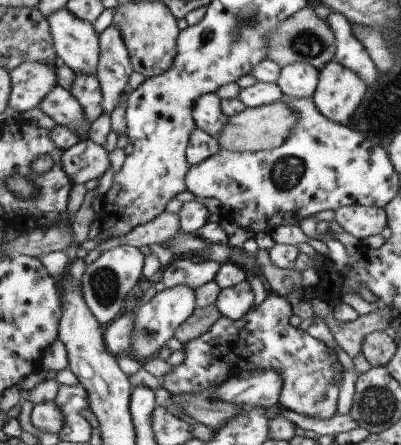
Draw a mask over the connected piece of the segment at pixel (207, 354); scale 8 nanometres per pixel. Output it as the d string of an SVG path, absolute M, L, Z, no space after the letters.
M271 291L259 306L254 306L242 319L231 320L222 316L208 333L183 345L183 349L180 351L185 355L184 361L160 378L160 385L172 396L197 394L222 385L238 373L253 372L255 368L264 368L265 370L274 370L283 379L279 401L282 407L306 416L319 417L324 420L330 419L338 409L341 373L344 371L344 367L326 344L314 339L306 330L294 327L290 323L288 319L292 313L294 313L292 303L286 296Z

